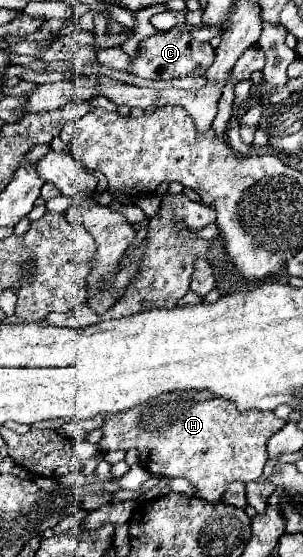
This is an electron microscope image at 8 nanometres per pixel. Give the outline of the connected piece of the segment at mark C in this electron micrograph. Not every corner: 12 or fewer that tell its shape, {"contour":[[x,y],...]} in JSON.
{"contour":[[188,22],[140,42],[132,74],[204,76],[214,60]]}

